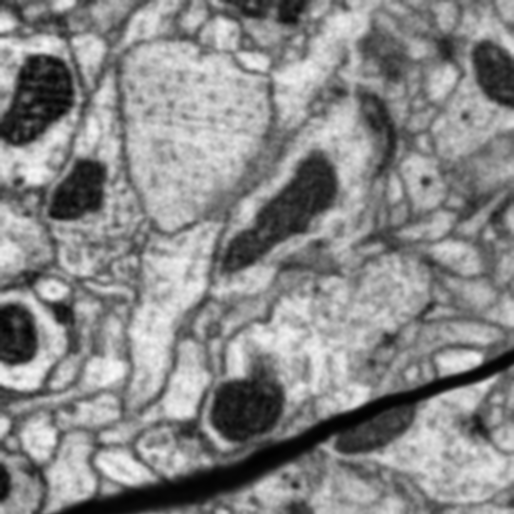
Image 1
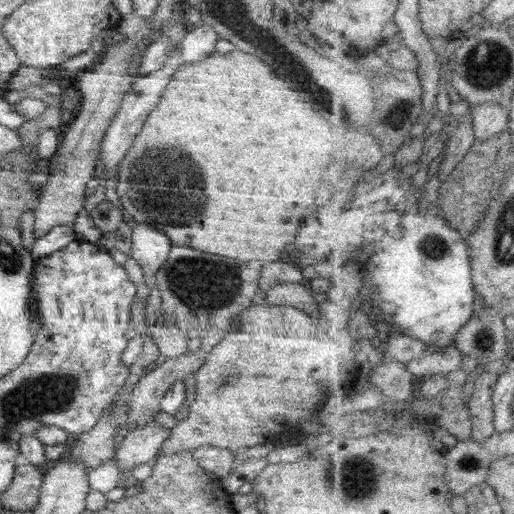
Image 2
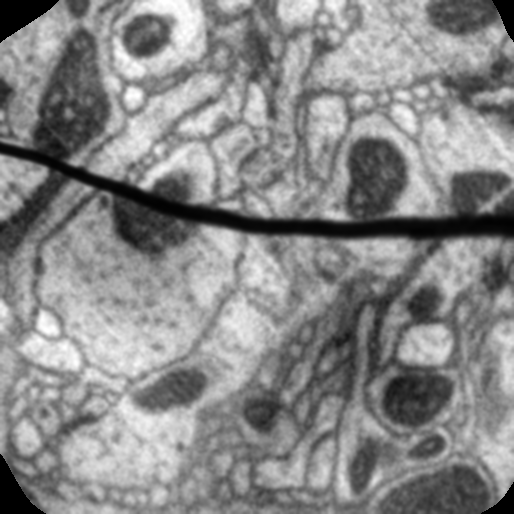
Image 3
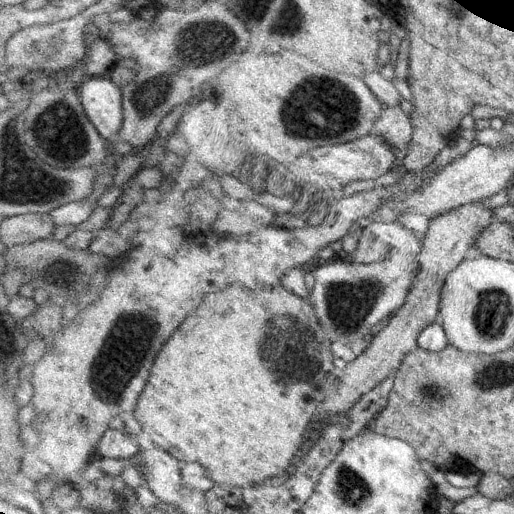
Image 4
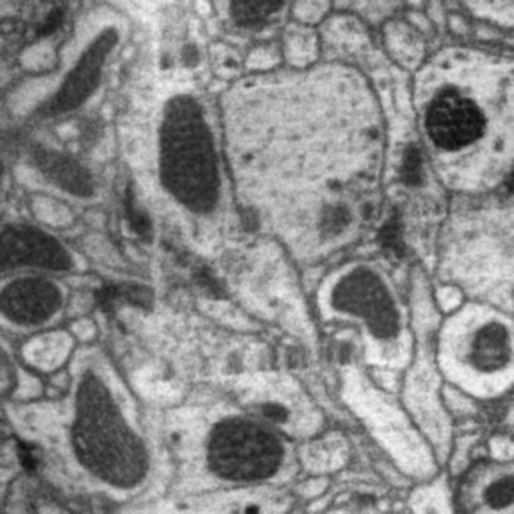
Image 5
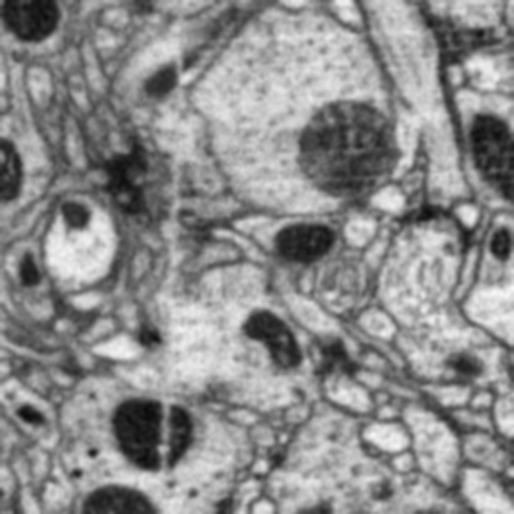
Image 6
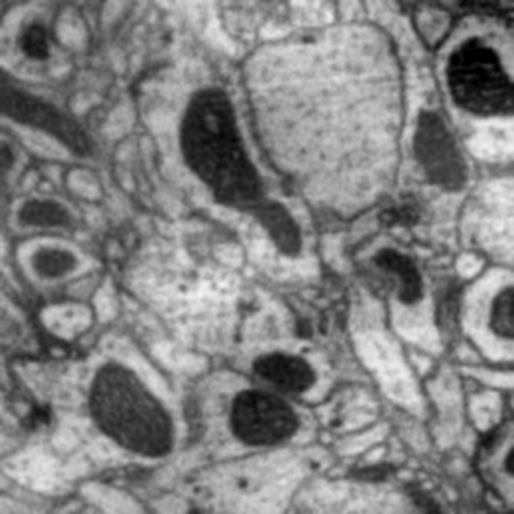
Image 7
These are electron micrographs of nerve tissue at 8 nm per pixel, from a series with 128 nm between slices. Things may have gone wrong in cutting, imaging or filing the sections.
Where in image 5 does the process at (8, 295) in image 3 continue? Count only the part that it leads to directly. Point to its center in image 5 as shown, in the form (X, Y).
(424, 395)

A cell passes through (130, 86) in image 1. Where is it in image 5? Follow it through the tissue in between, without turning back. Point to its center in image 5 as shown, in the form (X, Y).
(309, 149)

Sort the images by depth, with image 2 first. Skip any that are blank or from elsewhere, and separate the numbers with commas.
2, 6, 3, 4, 5, 7, 1

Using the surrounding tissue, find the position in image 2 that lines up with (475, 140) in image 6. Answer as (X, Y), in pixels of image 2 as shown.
(38, 174)

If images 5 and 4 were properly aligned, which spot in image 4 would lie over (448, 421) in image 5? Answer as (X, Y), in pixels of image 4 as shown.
(489, 226)

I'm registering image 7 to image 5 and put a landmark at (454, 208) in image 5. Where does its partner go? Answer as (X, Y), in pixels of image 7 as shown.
(475, 175)

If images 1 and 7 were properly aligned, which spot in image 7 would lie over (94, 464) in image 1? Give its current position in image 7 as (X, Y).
(431, 424)

